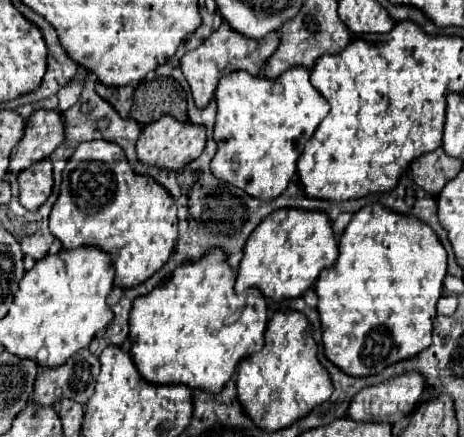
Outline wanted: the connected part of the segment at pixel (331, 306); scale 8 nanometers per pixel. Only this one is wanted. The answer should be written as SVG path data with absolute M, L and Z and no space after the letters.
M370 203L366 207L362 207L360 211L356 211L352 215L352 221L348 223L348 227L344 229L342 237L340 237L340 255L336 259L336 263L328 269L322 271L322 275L316 281L316 293L318 293L318 313L320 313L320 321L322 321L322 341L324 341L324 351L326 357L342 367L342 371L346 371L348 375L374 375L378 371L382 371L384 367L388 367L390 363L402 361L410 355L416 355L416 351L422 351L430 345L432 339L432 321L436 319L436 301L442 295L442 281L446 275L446 261L448 261L448 253L442 245L442 241L438 239L438 235L434 233L434 229L426 223L422 223L420 219L416 219L414 215L402 215L396 213L380 203Z

